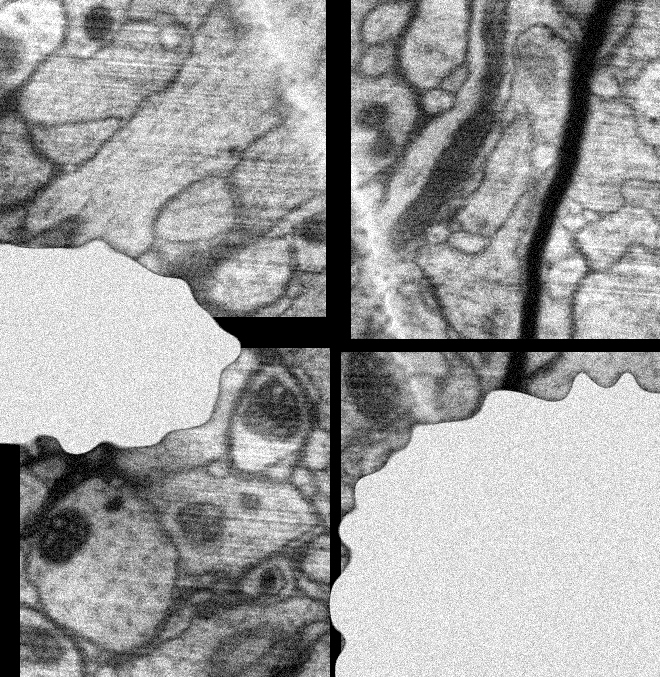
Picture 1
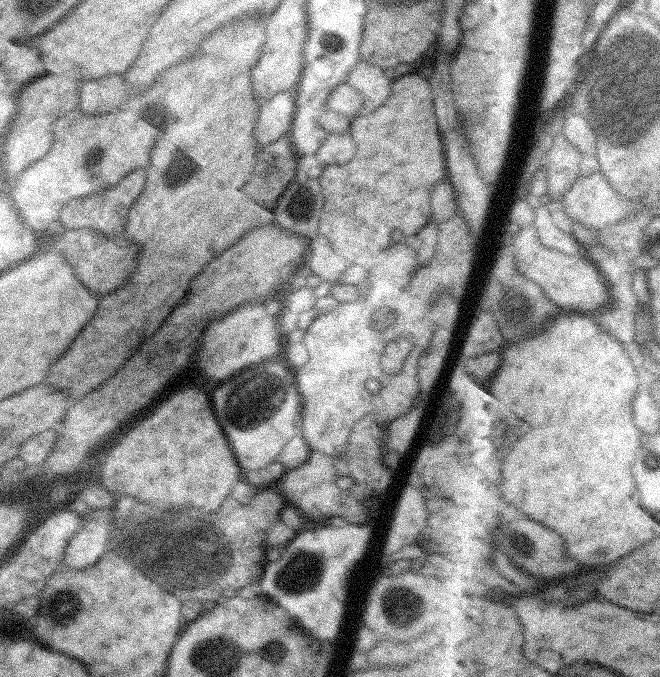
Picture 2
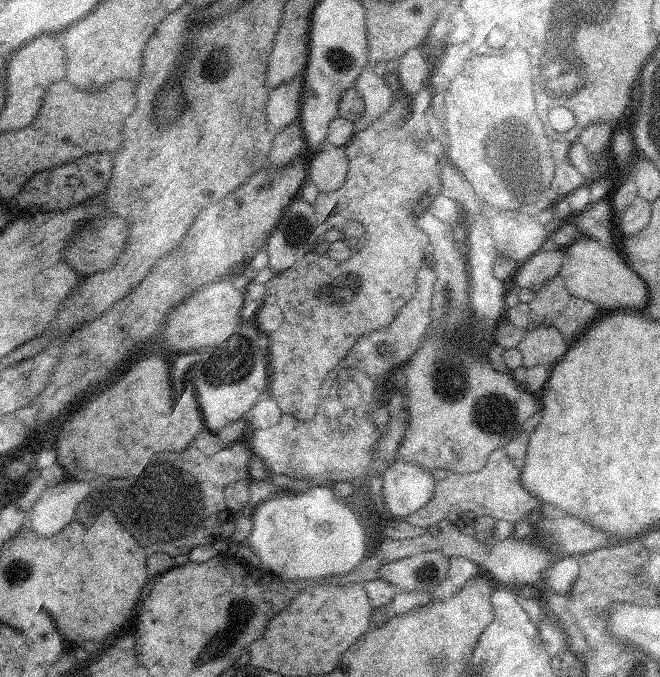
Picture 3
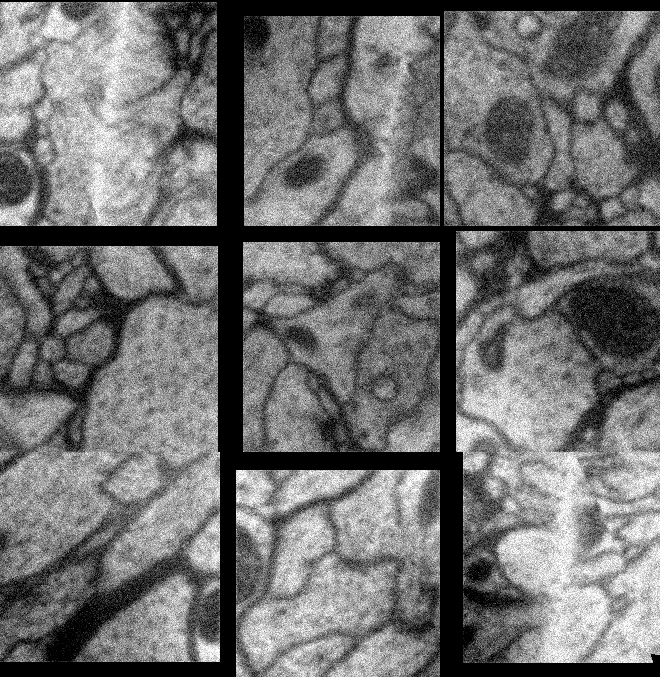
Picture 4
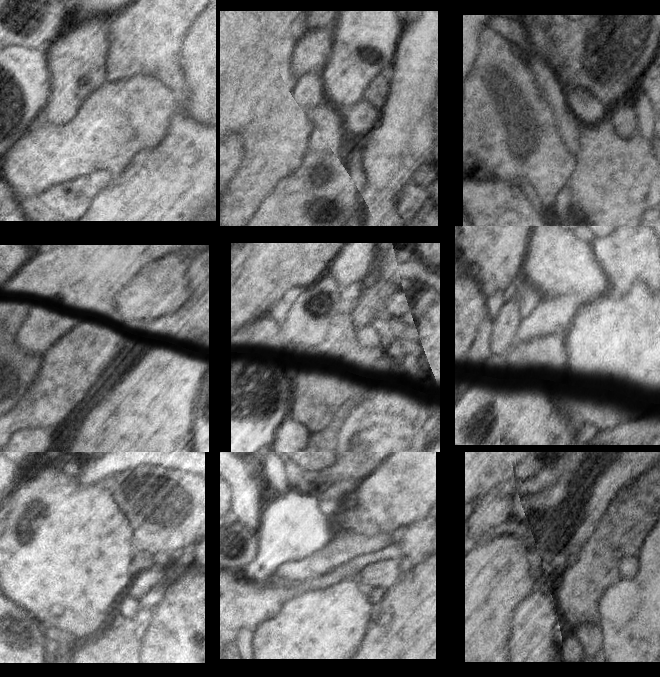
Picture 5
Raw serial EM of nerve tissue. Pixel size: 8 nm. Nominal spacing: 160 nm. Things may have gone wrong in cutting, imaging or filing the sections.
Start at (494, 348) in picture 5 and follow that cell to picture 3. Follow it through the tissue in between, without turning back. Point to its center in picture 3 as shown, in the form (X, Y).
(545, 266)

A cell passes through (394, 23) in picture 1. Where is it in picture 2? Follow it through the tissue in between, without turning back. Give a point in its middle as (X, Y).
(275, 116)

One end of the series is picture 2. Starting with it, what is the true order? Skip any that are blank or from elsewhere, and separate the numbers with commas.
2, 3, 4, 5, 1

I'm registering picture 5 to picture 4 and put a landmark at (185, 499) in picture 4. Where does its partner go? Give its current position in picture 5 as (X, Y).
(173, 323)

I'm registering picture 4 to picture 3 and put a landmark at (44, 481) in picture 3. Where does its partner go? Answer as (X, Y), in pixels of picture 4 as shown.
(514, 278)

